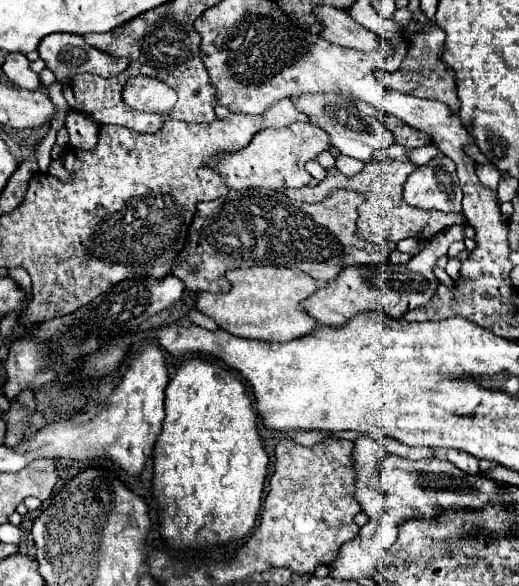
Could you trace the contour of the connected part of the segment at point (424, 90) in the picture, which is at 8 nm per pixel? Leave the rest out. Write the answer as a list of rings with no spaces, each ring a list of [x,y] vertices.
[[[433,22],[425,24],[423,30],[415,32],[409,38],[409,52],[401,64],[399,70],[395,72],[377,72],[377,80],[393,90],[399,90],[403,94],[411,94],[411,96],[419,96],[425,100],[443,100],[443,104],[449,106],[451,112],[459,112],[459,98],[455,94],[455,74],[453,70],[447,70],[447,66],[441,64],[441,52],[443,52],[443,42],[445,42],[445,34],[439,26],[435,26]]]

